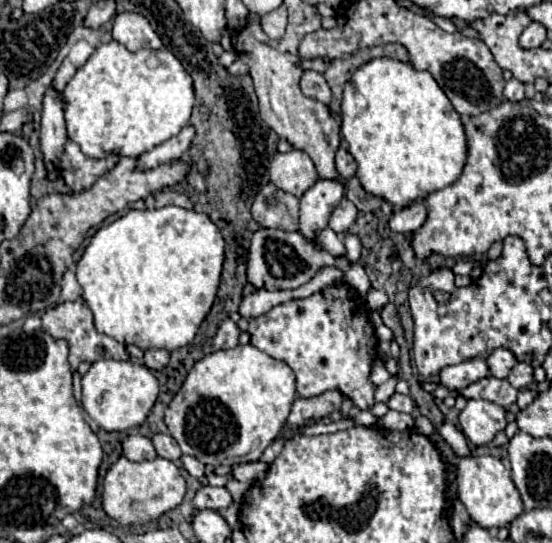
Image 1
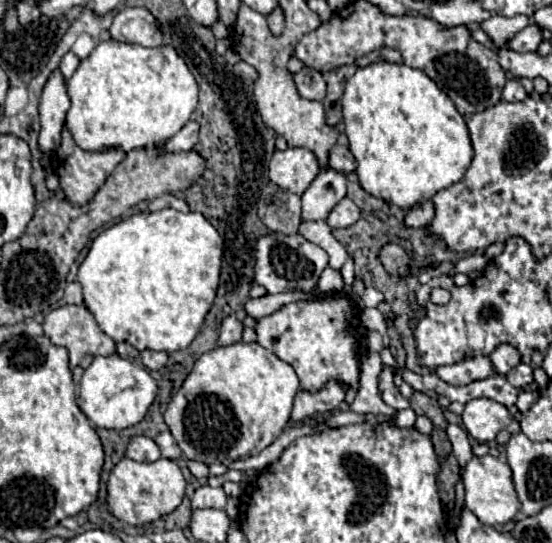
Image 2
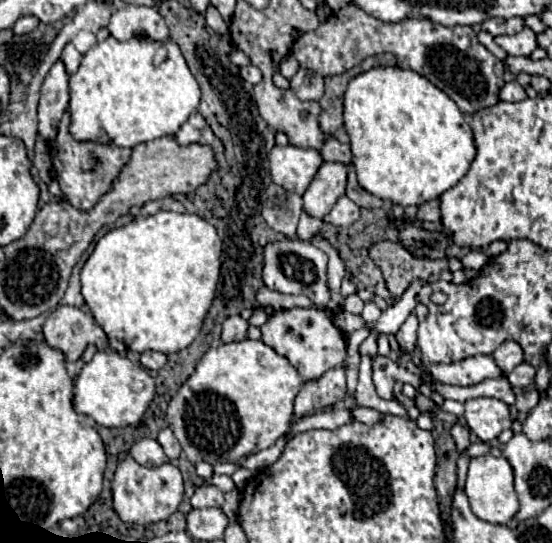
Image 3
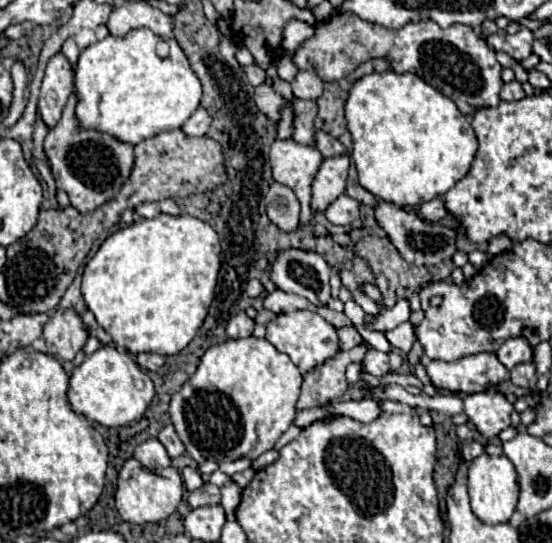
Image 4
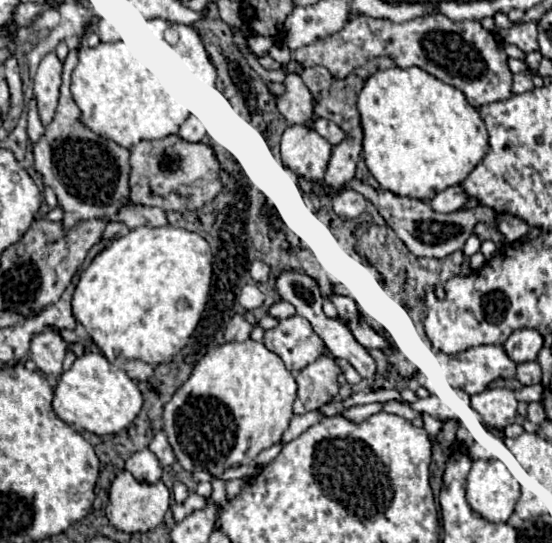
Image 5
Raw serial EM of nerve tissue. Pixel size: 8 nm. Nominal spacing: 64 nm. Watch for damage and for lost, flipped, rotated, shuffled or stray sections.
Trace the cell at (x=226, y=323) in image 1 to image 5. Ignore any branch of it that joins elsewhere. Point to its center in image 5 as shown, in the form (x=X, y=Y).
(x=238, y=330)

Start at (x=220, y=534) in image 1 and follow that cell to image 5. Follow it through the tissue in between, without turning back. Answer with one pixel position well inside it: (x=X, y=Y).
(x=191, y=535)

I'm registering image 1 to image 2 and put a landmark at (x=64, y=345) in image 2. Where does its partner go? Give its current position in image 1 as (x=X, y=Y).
(x=64, y=345)

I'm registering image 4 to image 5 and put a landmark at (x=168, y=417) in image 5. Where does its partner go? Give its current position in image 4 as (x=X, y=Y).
(x=177, y=408)

